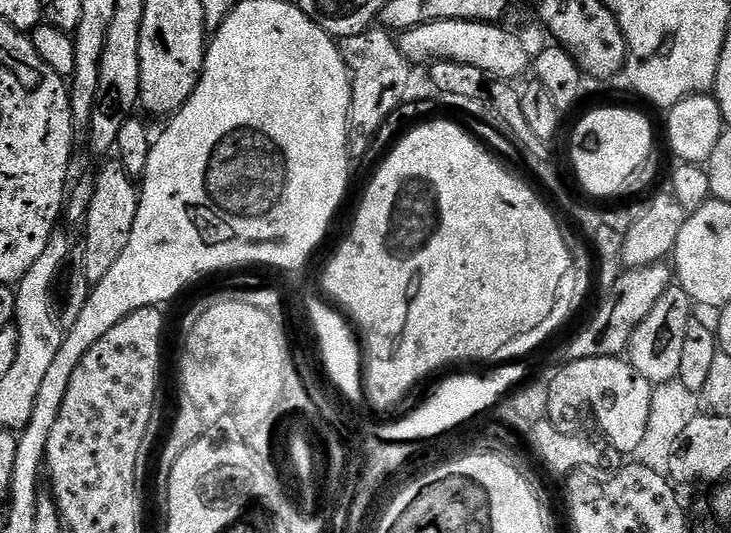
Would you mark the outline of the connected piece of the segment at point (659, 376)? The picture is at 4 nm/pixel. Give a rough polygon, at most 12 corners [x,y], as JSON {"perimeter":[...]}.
{"perimeter":[[670,287],[626,359],[653,386],[678,377],[692,300]]}

